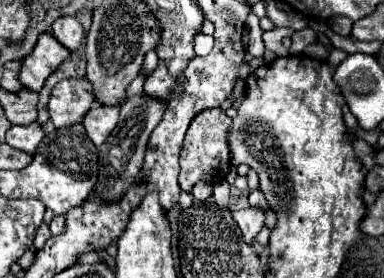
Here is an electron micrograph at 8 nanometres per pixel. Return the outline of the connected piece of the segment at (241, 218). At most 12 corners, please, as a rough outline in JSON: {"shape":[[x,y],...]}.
{"shape":[[260,209],[234,211],[246,243],[262,229],[264,217]]}

